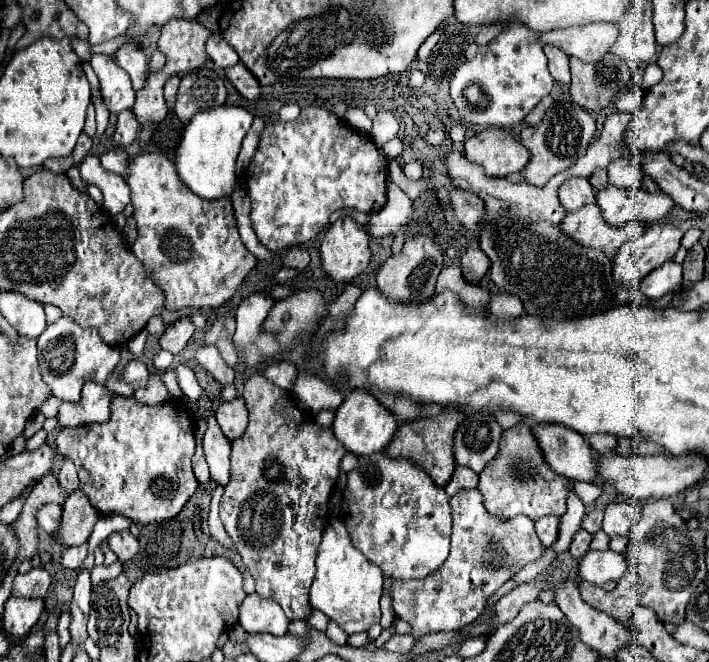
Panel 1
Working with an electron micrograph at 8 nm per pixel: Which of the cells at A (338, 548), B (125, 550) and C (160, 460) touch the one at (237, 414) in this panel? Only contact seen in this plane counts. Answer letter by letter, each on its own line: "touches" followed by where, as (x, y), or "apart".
A: apart
B: apart
C: apart

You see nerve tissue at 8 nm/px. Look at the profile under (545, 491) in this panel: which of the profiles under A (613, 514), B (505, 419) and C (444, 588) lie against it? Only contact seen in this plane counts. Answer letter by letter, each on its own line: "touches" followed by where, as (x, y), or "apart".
A: apart
B: touches (513, 425)
C: touches (498, 516)

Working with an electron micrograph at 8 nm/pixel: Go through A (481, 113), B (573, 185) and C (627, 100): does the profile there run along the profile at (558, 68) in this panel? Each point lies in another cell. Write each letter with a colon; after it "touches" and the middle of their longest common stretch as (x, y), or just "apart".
A: touches (548, 65)
B: apart
C: apart

